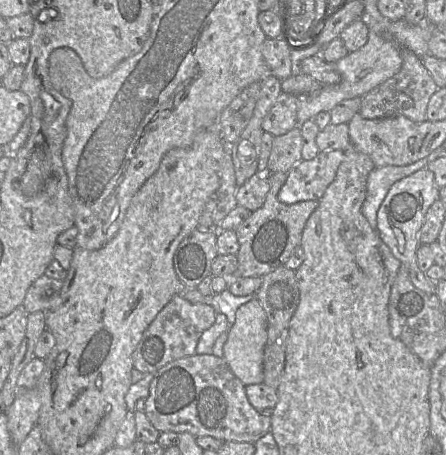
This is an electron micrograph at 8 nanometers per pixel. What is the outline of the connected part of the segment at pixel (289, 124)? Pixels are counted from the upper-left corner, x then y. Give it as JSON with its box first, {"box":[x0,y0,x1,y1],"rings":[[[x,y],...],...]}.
{"box":[262,92,300,137],"rings":[[[281,92],[262,123],[263,130],[278,137],[298,126],[299,105],[300,98]]]}

